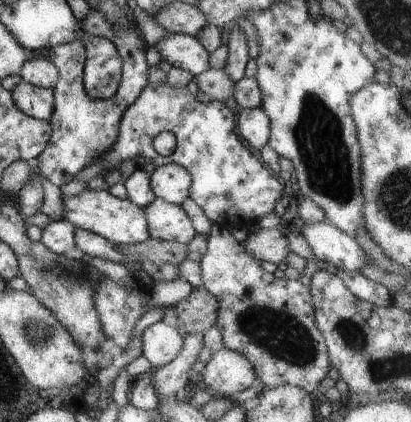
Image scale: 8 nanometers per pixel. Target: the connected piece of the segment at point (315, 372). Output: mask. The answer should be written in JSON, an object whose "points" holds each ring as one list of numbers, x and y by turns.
{"points":[[213,224,208,236,206,252,200,261,203,286,218,301,218,318,216,325,222,333,225,348,242,353,253,364,256,376,266,388,276,388,292,385,304,389,312,396,319,396,321,381,327,377,332,365,328,356,328,347,321,330,314,320,313,308,310,303,310,279,319,270,333,272,339,276,355,297,375,304,376,306,390,306,392,295,383,284,365,278,360,272,348,272,335,267,330,262,322,262,317,258,306,260,306,266,299,279,288,280,277,278,261,268,261,262,244,248,243,242,233,238,230,229]]}

